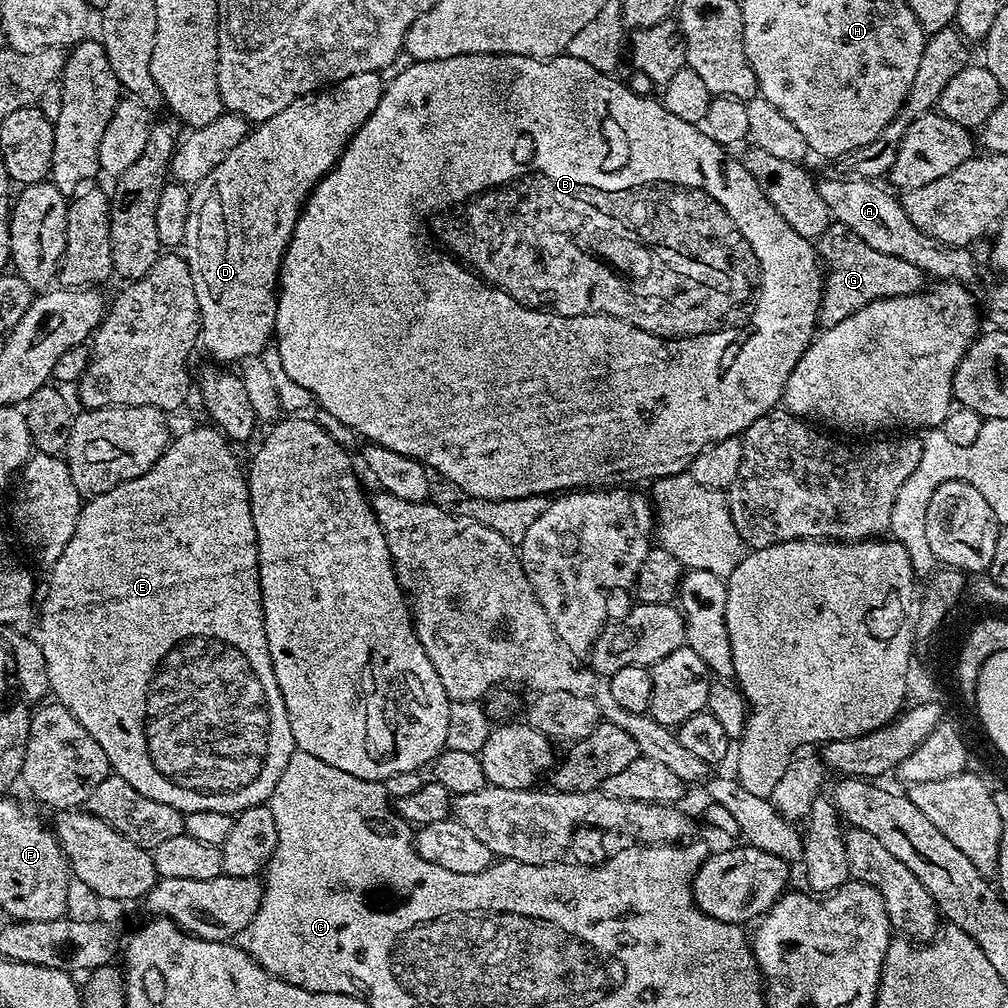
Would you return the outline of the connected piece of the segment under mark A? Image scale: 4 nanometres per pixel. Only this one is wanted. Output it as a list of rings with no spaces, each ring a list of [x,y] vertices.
[[[851,178],[852,180],[823,180],[818,183],[818,194],[826,202],[826,210],[833,221],[858,234],[866,246],[874,246],[882,254],[894,254],[894,258],[906,258],[914,262],[918,270],[929,277],[937,276],[940,282],[957,282],[973,286],[980,280],[980,272],[972,265],[972,248],[968,246],[942,246],[933,236],[927,236],[914,226],[906,214],[903,203],[891,196],[893,193],[872,178]]]

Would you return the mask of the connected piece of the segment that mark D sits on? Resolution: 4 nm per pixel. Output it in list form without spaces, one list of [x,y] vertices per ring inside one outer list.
[[[367,72],[366,74],[354,74],[350,78],[342,78],[337,84],[329,84],[328,87],[320,89],[319,92],[311,92],[305,96],[300,96],[294,102],[290,102],[290,106],[286,106],[286,110],[278,110],[278,114],[274,114],[274,118],[266,118],[265,120],[259,121],[249,131],[246,138],[242,138],[242,142],[238,142],[238,146],[234,146],[234,150],[230,150],[230,154],[226,154],[226,158],[222,158],[222,162],[218,162],[218,166],[214,166],[214,170],[210,170],[210,174],[206,174],[206,178],[202,178],[199,184],[195,185],[191,189],[192,197],[190,198],[190,218],[186,218],[186,234],[184,235],[184,243],[182,245],[182,255],[185,260],[187,260],[190,266],[190,274],[194,278],[194,294],[198,294],[198,306],[200,307],[200,340],[202,341],[202,348],[210,352],[218,362],[228,362],[224,360],[234,360],[234,362],[241,362],[249,357],[259,357],[261,352],[270,344],[273,339],[274,333],[276,331],[276,298],[278,295],[278,281],[280,279],[280,264],[284,261],[284,251],[288,249],[288,243],[292,237],[292,231],[296,225],[296,219],[300,216],[300,210],[304,207],[307,199],[312,194],[312,189],[316,187],[316,184],[320,179],[327,174],[334,165],[336,161],[339,160],[340,155],[344,152],[344,147],[352,141],[352,135],[354,135],[357,130],[359,130],[362,125],[366,122],[366,118],[370,118],[370,114],[374,112],[374,106],[378,104],[384,93],[386,84],[382,79],[381,73],[378,72]]]

